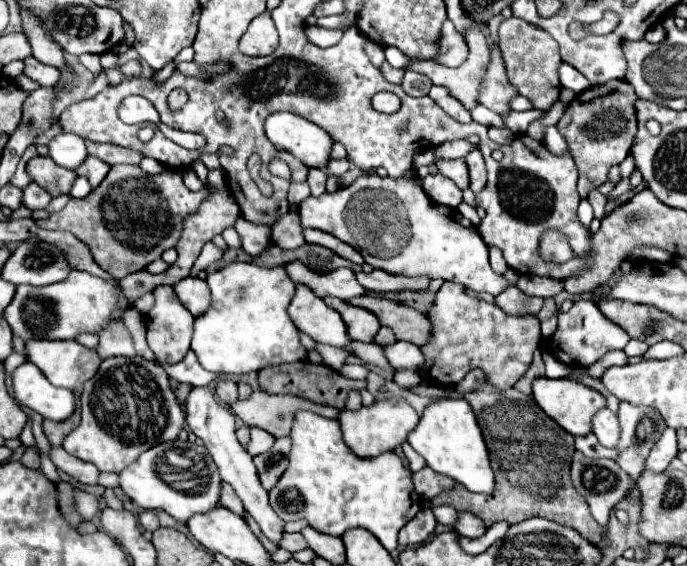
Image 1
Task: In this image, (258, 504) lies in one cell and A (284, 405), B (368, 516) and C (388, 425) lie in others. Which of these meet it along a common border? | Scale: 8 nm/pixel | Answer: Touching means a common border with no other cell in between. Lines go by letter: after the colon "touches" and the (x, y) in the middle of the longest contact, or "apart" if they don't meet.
A: touches (232, 412)
B: touches (273, 508)
C: apart

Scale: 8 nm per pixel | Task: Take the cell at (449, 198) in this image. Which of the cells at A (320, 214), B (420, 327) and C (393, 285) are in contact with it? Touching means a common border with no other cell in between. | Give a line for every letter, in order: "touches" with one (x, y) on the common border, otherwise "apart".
A: touches (433, 200)
B: apart
C: apart

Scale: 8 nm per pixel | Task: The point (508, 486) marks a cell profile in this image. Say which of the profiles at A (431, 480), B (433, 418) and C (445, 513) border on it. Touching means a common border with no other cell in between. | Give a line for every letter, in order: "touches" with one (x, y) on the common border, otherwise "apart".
A: touches (442, 493)
B: touches (488, 454)
C: touches (447, 505)

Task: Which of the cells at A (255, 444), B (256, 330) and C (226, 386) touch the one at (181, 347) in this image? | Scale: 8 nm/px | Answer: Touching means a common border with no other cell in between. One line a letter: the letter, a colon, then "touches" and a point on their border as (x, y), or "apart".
A: apart
B: touches (192, 332)
C: apart

